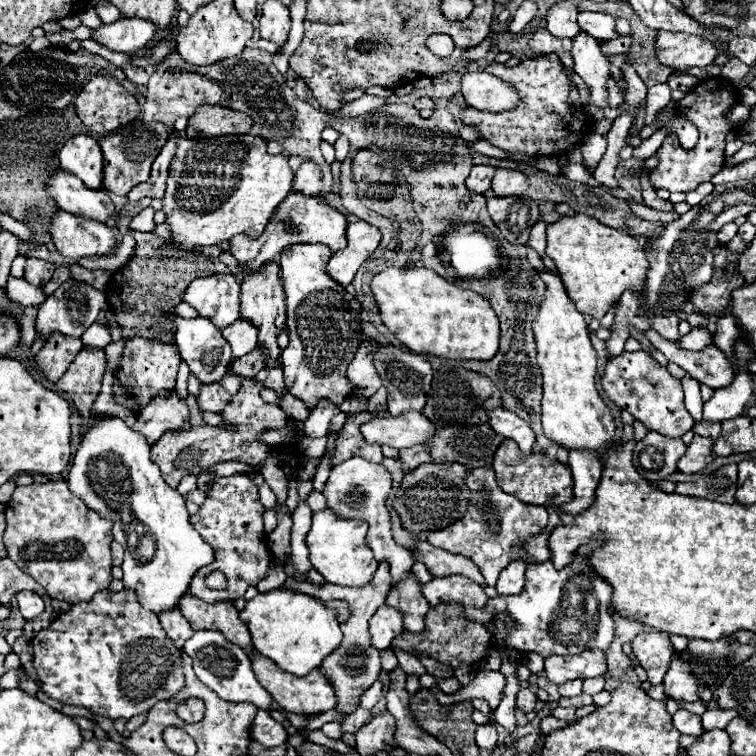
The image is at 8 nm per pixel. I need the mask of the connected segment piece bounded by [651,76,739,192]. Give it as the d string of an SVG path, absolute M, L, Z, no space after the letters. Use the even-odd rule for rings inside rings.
M721 76L705 78L695 86L695 90L687 92L679 100L679 114L687 116L687 120L693 120L693 124L699 130L699 144L697 148L687 152L681 148L677 134L667 134L663 146L657 150L659 166L651 172L651 184L655 188L667 188L669 192L691 192L699 184L709 182L725 164L725 138L733 130L733 126L727 122L727 114L737 102L739 90L733 82Z

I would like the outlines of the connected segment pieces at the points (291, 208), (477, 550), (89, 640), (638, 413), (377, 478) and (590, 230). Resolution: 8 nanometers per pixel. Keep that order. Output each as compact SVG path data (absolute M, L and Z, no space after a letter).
M289 194L279 208L275 210L271 222L267 224L265 232L251 240L243 234L233 236L229 240L229 252L233 254L233 258L239 262L241 270L257 270L261 264L273 262L283 248L291 246L291 244L301 244L301 242L321 242L325 246L329 246L333 252L341 250L347 246L347 238L345 238L345 228L347 228L347 220L341 212L337 212L335 208L327 206L319 196L303 196L303 194Z
M493 468L469 470L465 484L471 490L467 512L455 524L427 534L427 542L447 552L469 558L483 574L487 586L493 586L497 582L497 574L515 559L520 558L529 564L536 564L537 561L528 556L522 546L526 540L547 526L549 520L547 508L535 504L523 504L519 498L505 494L495 480Z
M97 592L89 602L59 614L47 630L33 638L33 666L41 690L69 706L83 706L111 720L145 714L159 700L183 688L181 650L169 638L137 640L137 626L161 626L159 618L141 608L135 592Z
M643 350L623 352L611 358L605 366L601 386L613 404L629 410L635 420L647 426L647 430L655 430L669 438L681 438L695 424L691 414L685 410L681 382L675 380L665 366L661 366Z
M359 456L331 468L331 476L325 484L325 498L329 502L329 508L343 516L343 518L361 518L369 524L369 532L367 532L367 544L371 546L371 550L375 552L377 562L387 562L391 568L391 588L395 588L399 584L399 580L405 580L411 572L411 566L415 562L413 552L399 546L393 536L391 536L391 520L389 520L389 512L385 508L385 500L391 492L391 474L381 466L381 464L373 464L367 462Z
M585 214L563 216L547 228L545 252L555 262L569 300L585 316L601 320L625 290L643 294L649 260L645 248L627 230L603 226Z

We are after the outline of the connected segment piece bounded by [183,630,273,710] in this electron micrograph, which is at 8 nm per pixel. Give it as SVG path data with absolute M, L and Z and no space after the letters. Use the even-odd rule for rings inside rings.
M199 630L199 632L195 632L187 640L187 644L183 646L183 652L187 652L191 656L197 678L205 686L209 686L213 692L217 692L223 700L229 700L229 702L251 702L257 708L269 710L269 704L273 702L273 698L257 682L257 678L255 678L255 674L251 670L249 656L239 646L231 644L221 632L217 632L217 630Z

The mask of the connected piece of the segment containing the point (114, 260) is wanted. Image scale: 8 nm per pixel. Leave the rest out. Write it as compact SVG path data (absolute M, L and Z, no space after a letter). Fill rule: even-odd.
M125 235L122 241L114 248L111 255L103 256L98 259L81 258L77 263L88 270L104 269L109 271L117 271L129 261L131 256L133 256L133 252L135 251L134 247L133 237L130 235Z

